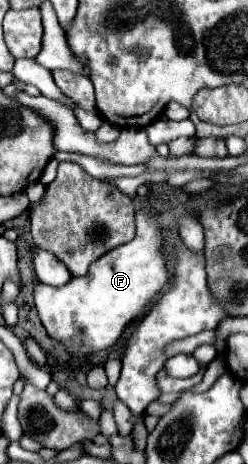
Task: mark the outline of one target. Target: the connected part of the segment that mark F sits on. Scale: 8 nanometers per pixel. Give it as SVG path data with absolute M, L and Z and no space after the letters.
M153 210L137 212L139 228L131 242L121 244L95 262L85 276L73 276L65 286L53 288L35 282L33 298L39 318L47 334L65 344L67 352L77 358L87 358L115 344L123 330L145 310L149 300L167 282L167 270L161 254L161 232L153 220Z

